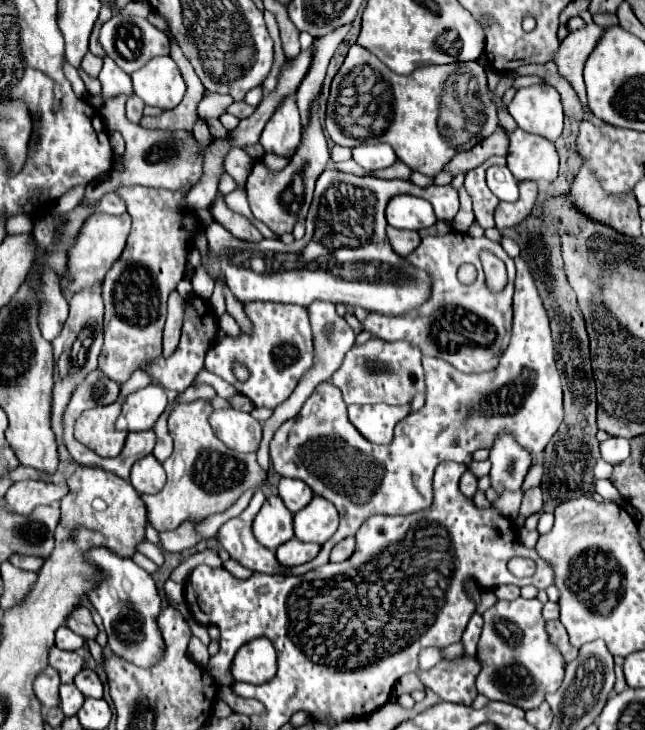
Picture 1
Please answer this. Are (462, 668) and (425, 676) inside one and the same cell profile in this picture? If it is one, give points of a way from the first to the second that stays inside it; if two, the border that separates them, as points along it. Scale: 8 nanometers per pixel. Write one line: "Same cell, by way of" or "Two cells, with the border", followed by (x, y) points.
Same cell, by way of (443, 666)

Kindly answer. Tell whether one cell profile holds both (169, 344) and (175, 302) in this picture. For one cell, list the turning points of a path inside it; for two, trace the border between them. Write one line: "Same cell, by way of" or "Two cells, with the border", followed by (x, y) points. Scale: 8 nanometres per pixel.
Same cell, by way of (171, 323)

